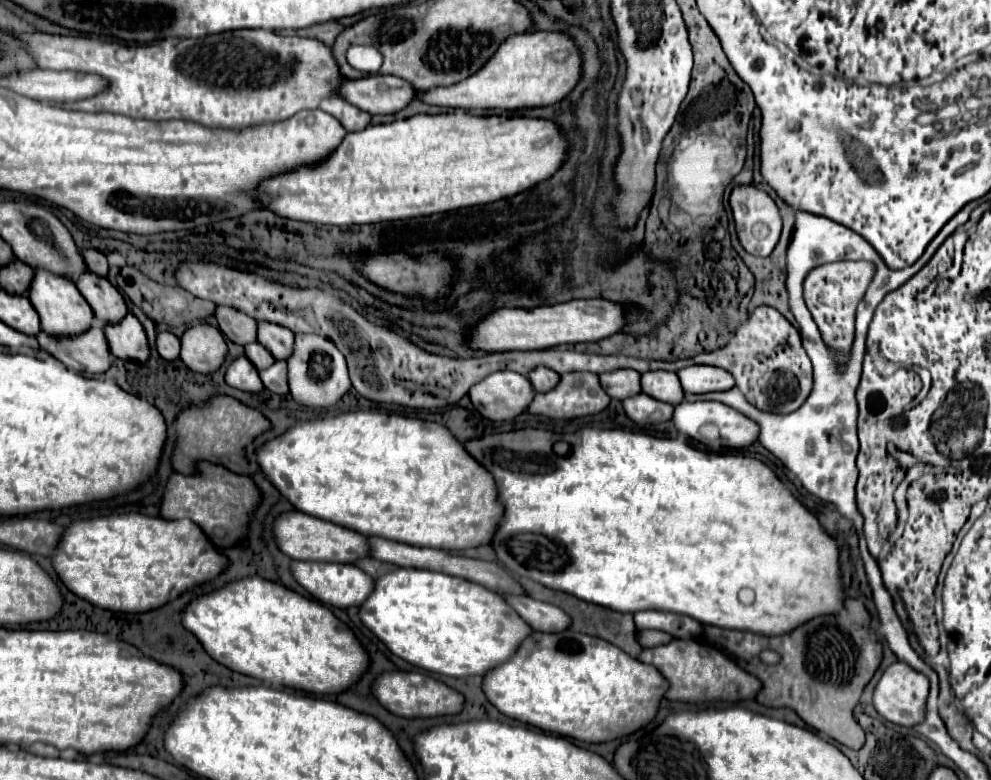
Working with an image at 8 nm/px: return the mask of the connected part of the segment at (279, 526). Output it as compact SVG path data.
M288 511L288 513L280 513L276 519L274 519L274 525L272 525L272 535L276 539L276 545L278 549L288 555L290 559L296 559L296 561L332 561L332 563L350 563L354 559L360 559L360 557L366 557L366 551L368 551L368 541L364 535L352 531L352 529L346 529L346 527L340 527L336 523L330 523L330 521L324 521L324 519L318 519L318 517L312 517L312 515L306 515L306 513L300 513L300 511Z

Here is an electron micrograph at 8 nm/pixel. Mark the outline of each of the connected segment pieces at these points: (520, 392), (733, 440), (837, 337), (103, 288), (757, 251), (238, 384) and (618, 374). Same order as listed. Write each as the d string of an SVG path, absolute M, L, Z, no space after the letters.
M496 371L470 389L474 407L492 421L508 421L520 415L534 397L528 377L514 371Z
M682 401L680 405L674 407L672 423L680 433L684 433L684 435L708 445L708 447L714 447L714 449L746 447L758 439L758 425L754 421L750 421L748 417L738 413L736 409L722 405L722 403L716 403L716 401L696 401L696 403Z
M838 261L814 267L804 279L804 301L808 311L812 313L822 341L834 353L838 365L844 365L850 357L850 347L854 339L854 313L856 305L866 293L874 275L874 265L868 261Z
M84 271L84 275L80 275L74 283L92 307L94 315L104 323L116 323L128 313L122 295L106 277Z
M742 185L742 187L734 187L730 195L730 207L734 213L736 235L738 235L740 245L756 257L768 257L772 249L776 247L780 239L780 231L782 231L782 219L780 219L774 199L766 191L756 189L754 185Z
M246 355L236 357L228 369L226 369L226 383L240 389L240 391L250 391L250 393L258 393L264 389L260 377L258 377L258 369L248 361Z
M614 369L608 373L600 373L600 383L604 391L614 399L626 399L642 391L640 373L634 369Z

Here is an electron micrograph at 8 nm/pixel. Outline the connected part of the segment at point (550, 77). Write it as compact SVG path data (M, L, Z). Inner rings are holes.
M524 33L512 35L490 57L488 65L472 77L450 85L418 93L416 99L426 105L448 109L504 109L518 111L524 107L554 105L564 99L580 77L580 53L572 39L562 33Z

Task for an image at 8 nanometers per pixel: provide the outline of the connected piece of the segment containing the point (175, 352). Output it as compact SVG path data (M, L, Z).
M160 331L156 337L156 349L164 359L172 361L180 355L180 339L170 331Z

